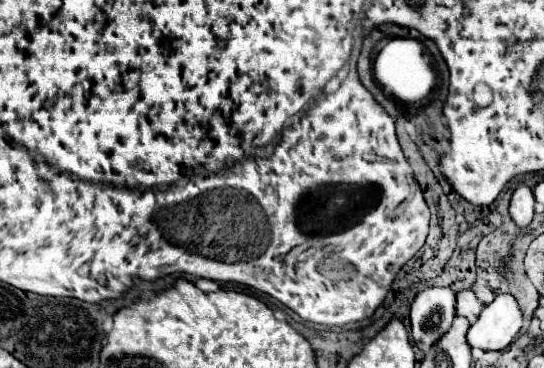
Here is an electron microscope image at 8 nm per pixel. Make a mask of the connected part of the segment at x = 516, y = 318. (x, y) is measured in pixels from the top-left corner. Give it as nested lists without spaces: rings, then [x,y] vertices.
[[[499,294],[491,304],[483,306],[479,320],[469,328],[467,342],[471,348],[503,350],[509,346],[523,326],[523,312],[511,294]]]

